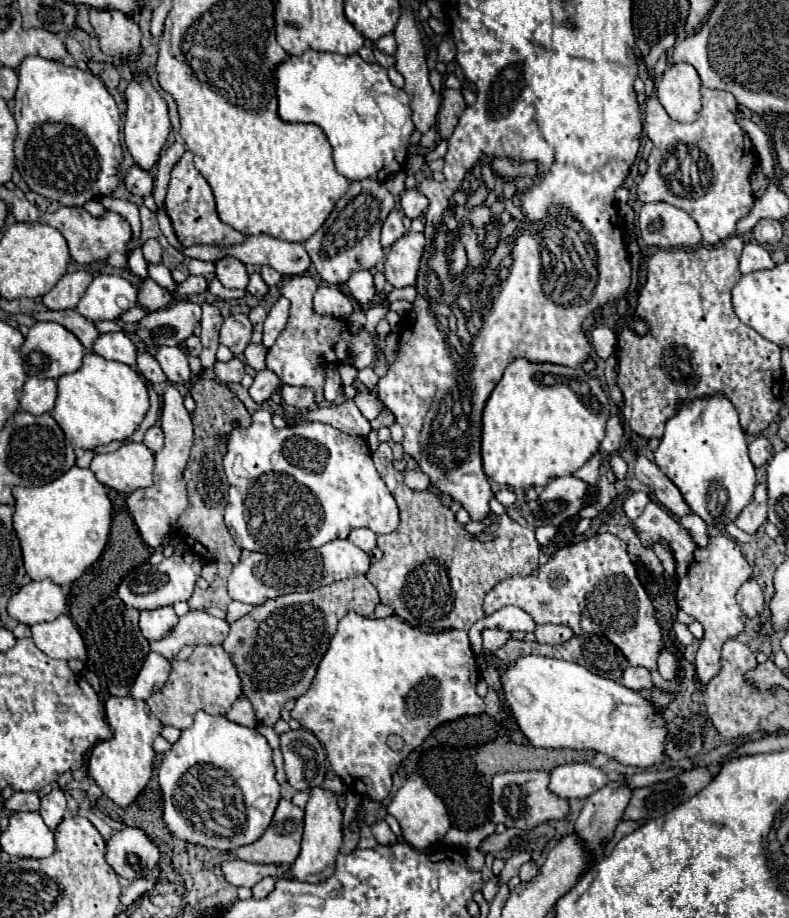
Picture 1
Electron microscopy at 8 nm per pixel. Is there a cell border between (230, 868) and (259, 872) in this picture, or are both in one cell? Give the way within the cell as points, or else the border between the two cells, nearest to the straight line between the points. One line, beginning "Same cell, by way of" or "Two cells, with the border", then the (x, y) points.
Same cell, by way of (245, 868)

